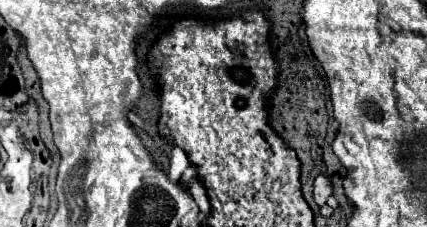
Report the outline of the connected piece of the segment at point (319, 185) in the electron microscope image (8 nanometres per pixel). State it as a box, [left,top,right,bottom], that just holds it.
[314,174,332,206]

